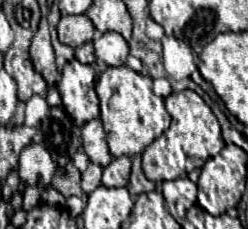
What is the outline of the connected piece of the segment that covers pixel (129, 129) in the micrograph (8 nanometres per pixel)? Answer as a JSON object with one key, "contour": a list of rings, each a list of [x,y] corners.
{"contour":[[[108,67],[96,83],[96,93],[100,99],[100,119],[108,135],[108,147],[114,157],[142,153],[154,137],[159,137],[168,129],[171,117],[164,107],[164,99],[154,95],[152,79],[144,77],[130,67]]]}

